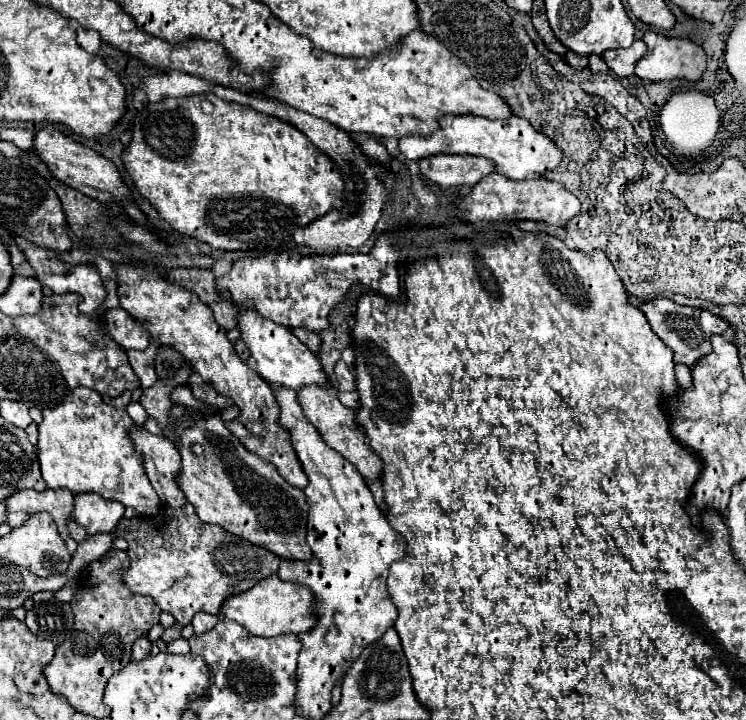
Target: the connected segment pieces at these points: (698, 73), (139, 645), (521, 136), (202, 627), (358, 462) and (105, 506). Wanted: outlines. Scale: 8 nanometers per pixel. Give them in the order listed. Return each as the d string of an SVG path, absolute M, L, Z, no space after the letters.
M654 31L644 33L644 43L648 45L648 53L636 63L636 75L648 81L670 81L670 79L700 79L706 69L706 51L690 39L666 37Z
M140 637L136 639L134 647L132 647L132 661L142 661L152 653L152 641L148 637Z
M474 115L460 117L444 117L440 119L440 129L430 137L406 135L398 141L398 149L406 159L424 159L428 155L438 153L460 153L460 155L480 155L488 157L496 163L496 173L506 175L508 179L530 179L540 177L546 171L552 171L560 165L564 153L542 131L534 129L528 119L512 117L512 119L486 119Z
M196 613L194 619L192 619L192 625L194 625L194 633L206 633L206 631L212 631L216 627L216 623L220 621L218 615L210 615L210 613Z
M306 385L302 389L298 389L298 403L302 407L302 413L312 421L312 425L318 429L318 433L322 435L322 439L326 441L328 447L336 449L338 453L342 453L366 479L366 483L374 481L380 477L382 471L382 461L378 459L378 455L374 455L374 451L366 445L366 435L362 431L362 427L356 425L356 413L348 407L344 407L338 397L332 397L328 387L320 387L320 385Z
M92 493L74 495L72 517L90 535L110 533L116 527L116 523L122 519L122 515L124 515L122 503L108 501L100 495L92 495Z

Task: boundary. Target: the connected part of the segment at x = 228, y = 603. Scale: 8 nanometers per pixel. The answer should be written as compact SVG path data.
M270 575L268 579L256 583L252 589L224 599L220 615L222 619L238 621L248 633L258 637L278 637L286 633L298 635L302 631L308 631L314 623L310 605L312 605L312 591L308 591L308 587L286 583L278 575Z

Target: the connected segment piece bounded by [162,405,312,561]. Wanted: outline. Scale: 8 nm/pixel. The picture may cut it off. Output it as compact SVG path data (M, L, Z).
M174 405L168 413L168 429L164 429L162 435L166 437L168 431L172 431L180 439L176 449L182 457L182 467L176 475L176 483L194 505L198 517L280 557L308 561L312 551L306 543L308 507L302 489L284 481L272 463L250 453L238 437L226 429L218 413L196 413L192 415L190 427L180 427L178 419L184 415L188 415L184 407Z

